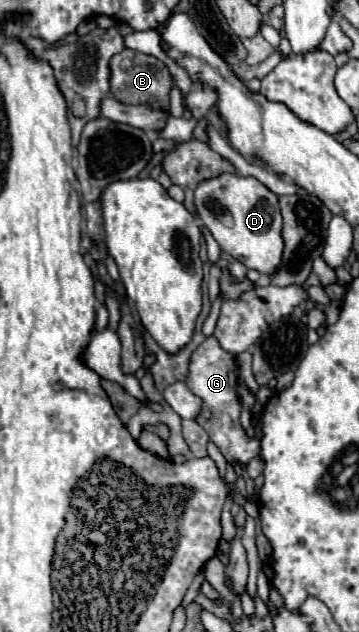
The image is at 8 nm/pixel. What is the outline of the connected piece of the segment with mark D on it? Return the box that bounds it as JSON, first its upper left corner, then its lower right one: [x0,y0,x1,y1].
[195,172,283,274]

